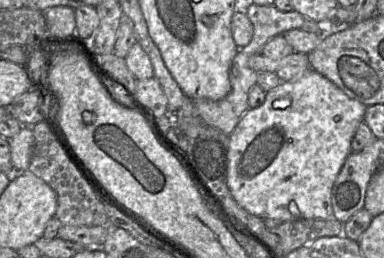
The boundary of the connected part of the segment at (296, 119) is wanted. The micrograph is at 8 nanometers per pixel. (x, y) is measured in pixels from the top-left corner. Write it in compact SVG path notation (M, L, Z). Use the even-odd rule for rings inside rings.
M312 68L297 79L289 82L282 81L276 88L266 93L265 101L260 107L255 109L249 108L244 113L229 136L227 186L234 200L248 213L262 219L269 218L281 221L335 219L331 203L332 187L347 157L352 153L351 142L359 125L364 121L366 109L367 107L364 104L348 97L333 82Z

